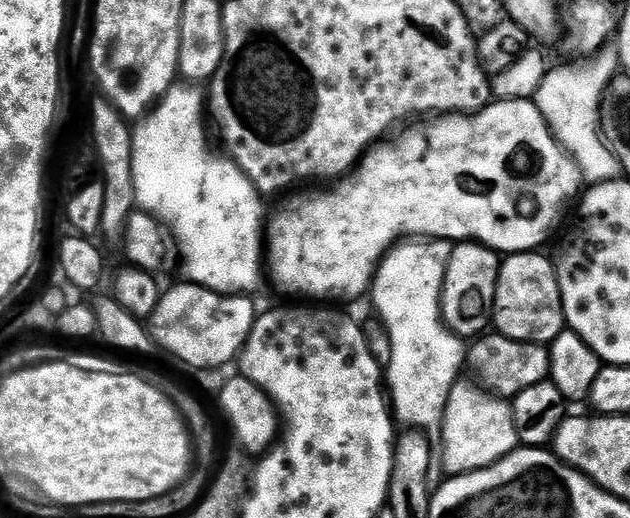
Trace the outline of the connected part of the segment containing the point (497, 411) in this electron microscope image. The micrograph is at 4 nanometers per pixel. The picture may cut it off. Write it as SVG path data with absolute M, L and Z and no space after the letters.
M456 382L456 384L453 386L453 390L451 391L451 402L447 405L445 423L441 428L441 433L443 432L444 438L447 439L447 464L449 467L451 467L451 470L449 470L451 476L464 476L467 472L476 472L482 468L493 466L499 460L504 460L504 458L510 454L510 452L514 452L516 448L520 447L519 435L517 434L517 426L515 425L515 415L511 409L511 404L508 403L506 399L492 396L489 392L484 392L483 389L474 382L468 382L468 384L463 383L464 382Z

